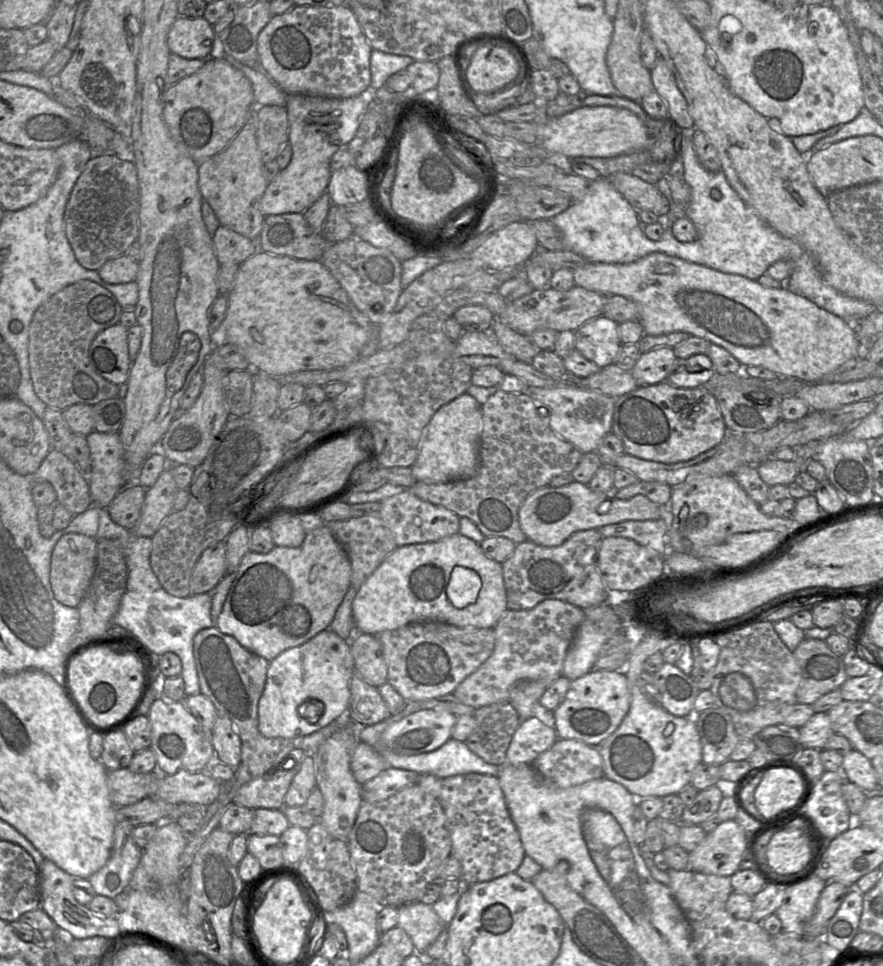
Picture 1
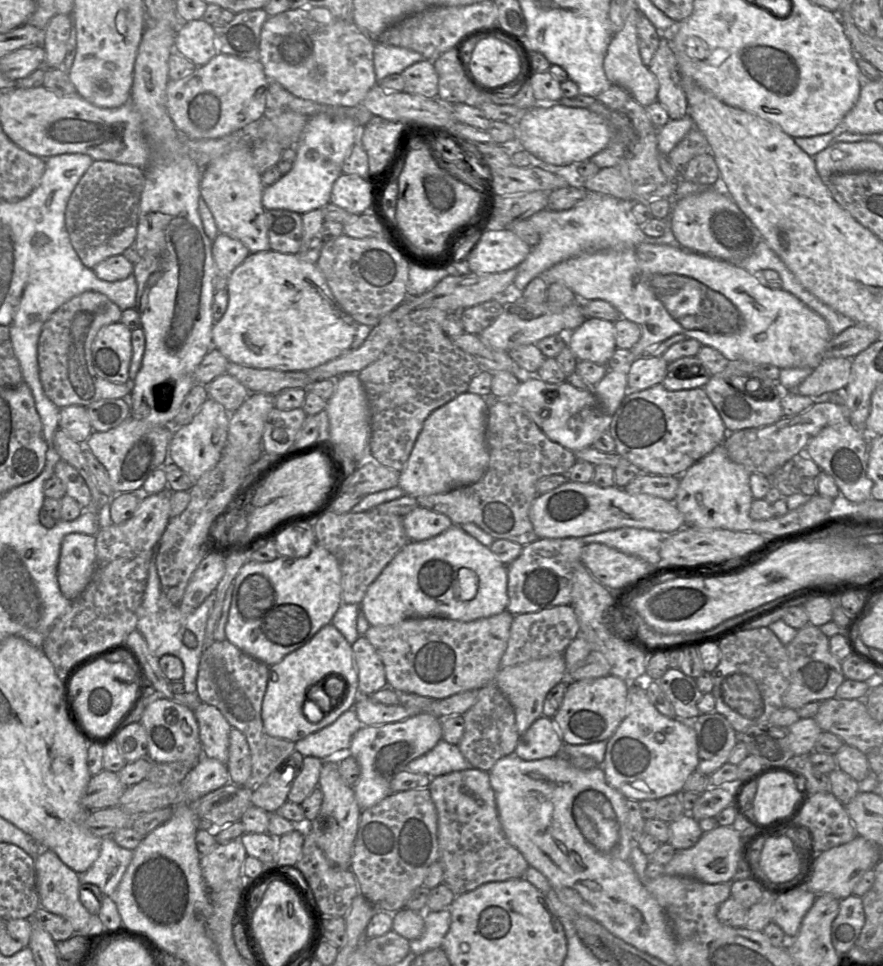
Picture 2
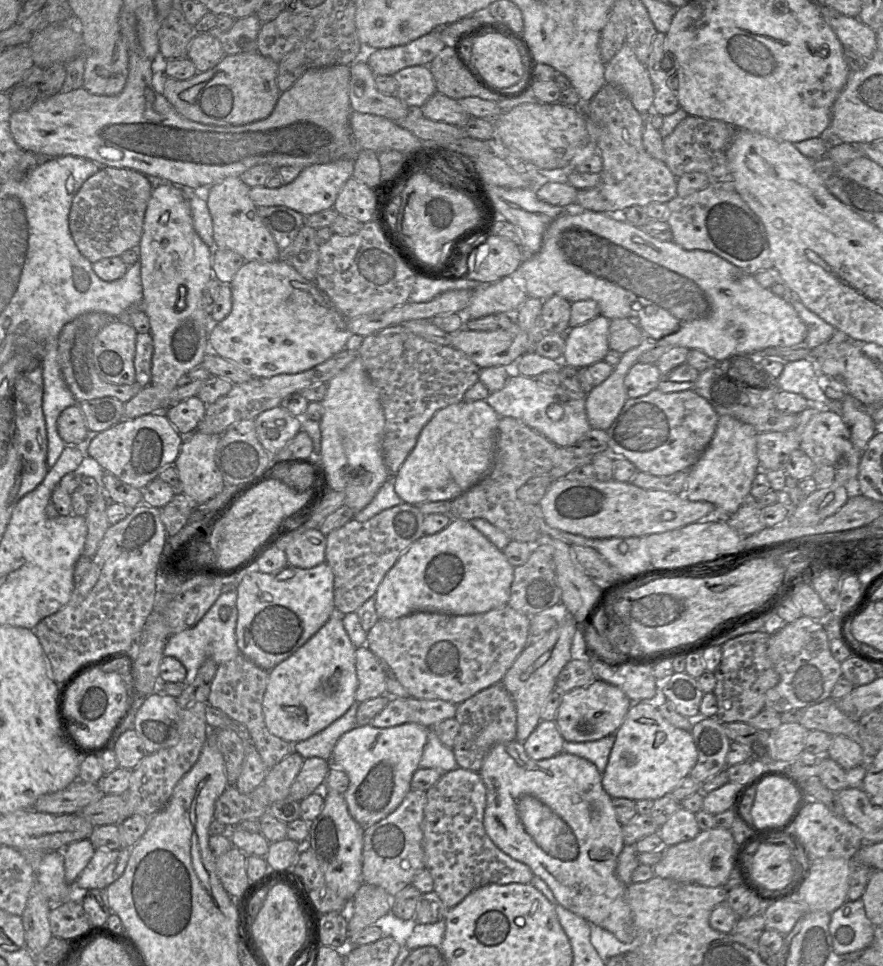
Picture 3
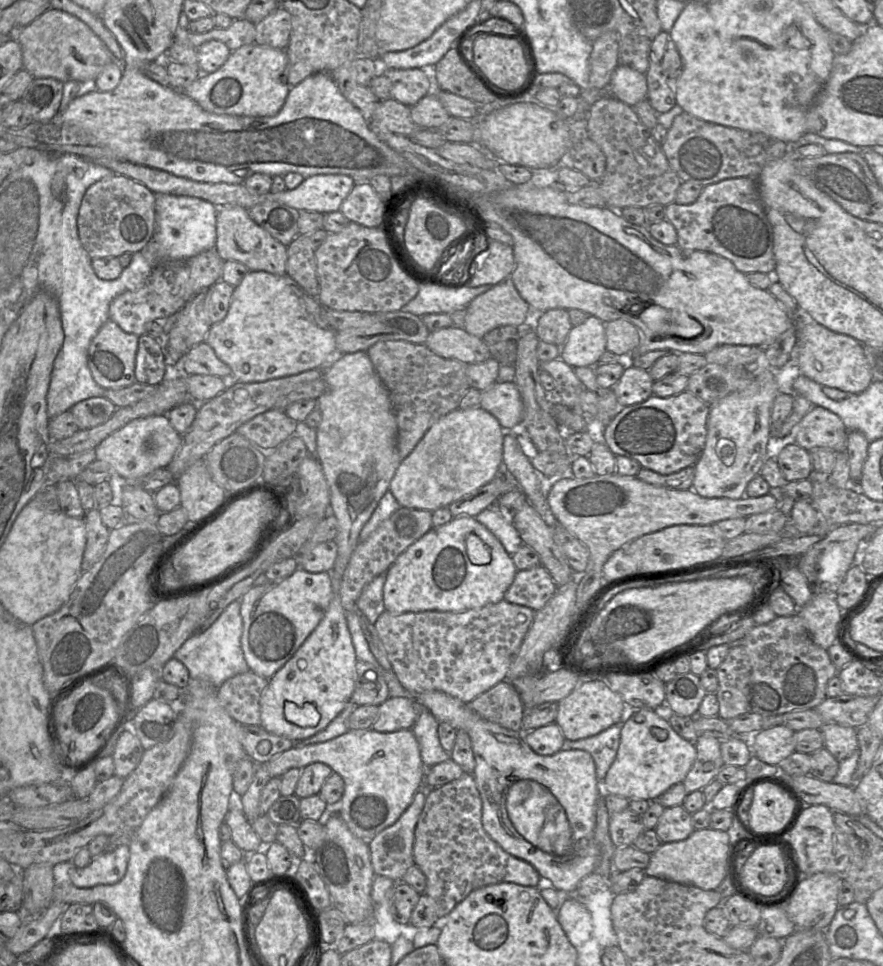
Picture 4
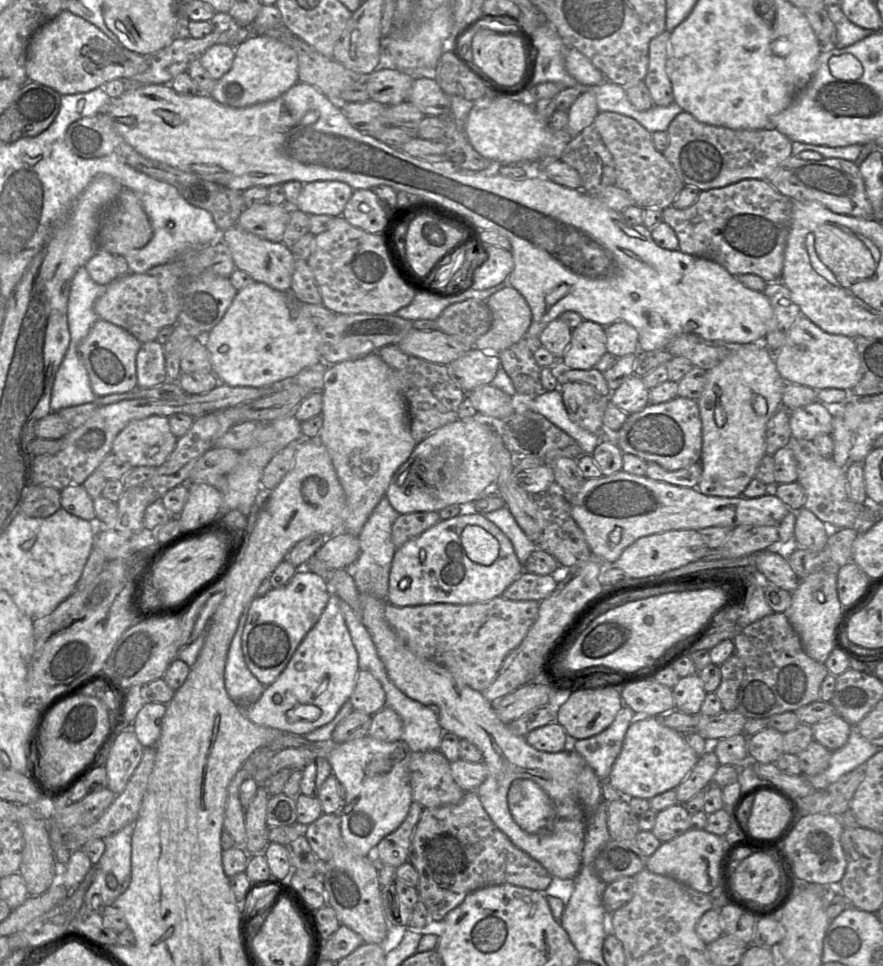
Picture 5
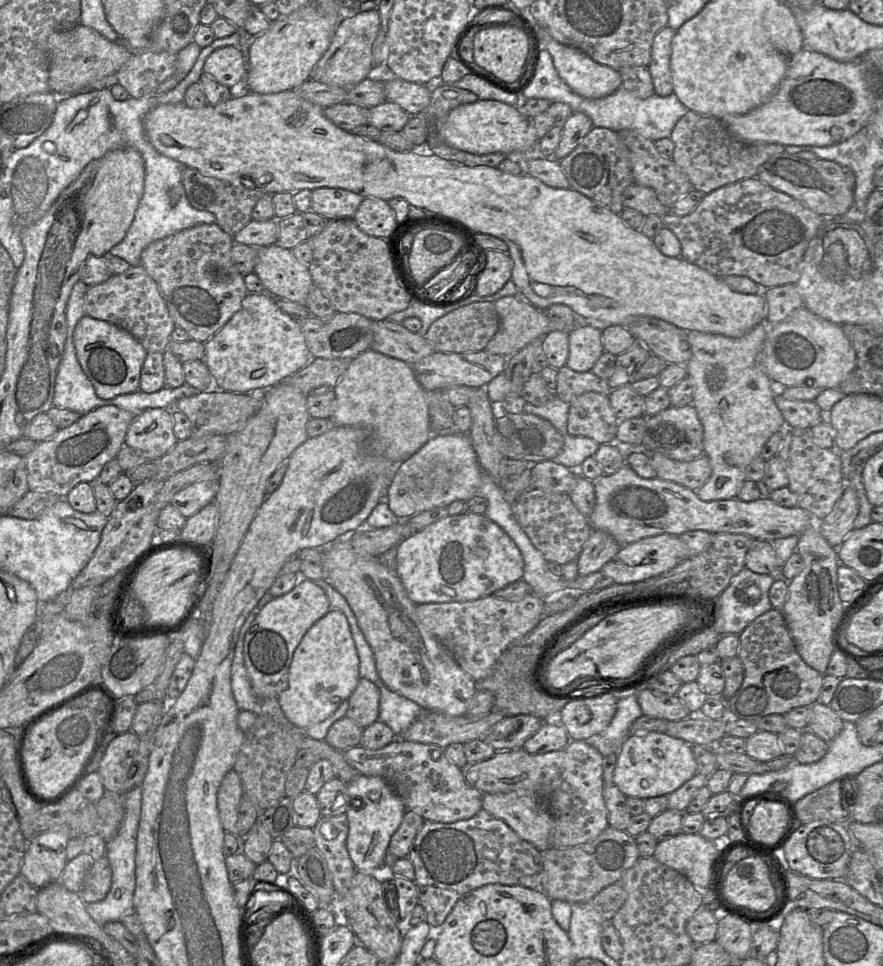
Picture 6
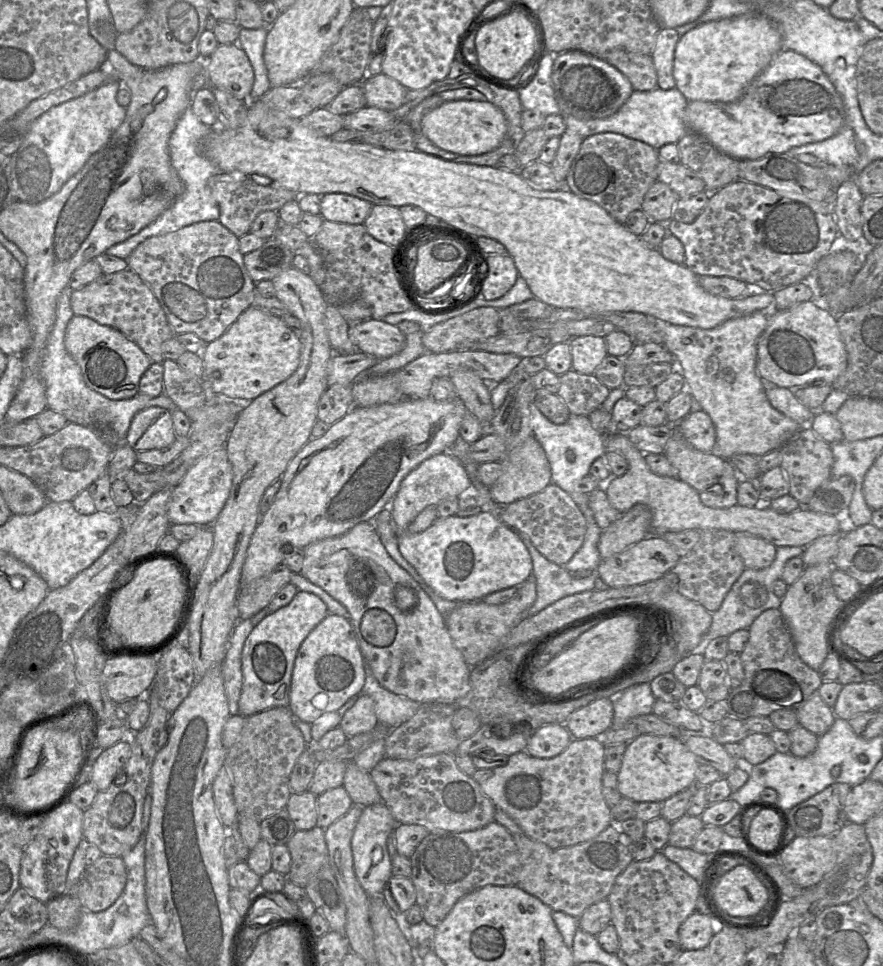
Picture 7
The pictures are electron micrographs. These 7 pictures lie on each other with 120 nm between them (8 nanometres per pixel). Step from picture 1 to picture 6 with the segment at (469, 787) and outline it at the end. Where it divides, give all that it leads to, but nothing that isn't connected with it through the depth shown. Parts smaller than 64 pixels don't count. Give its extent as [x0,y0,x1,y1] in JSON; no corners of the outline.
[407,809,541,927]

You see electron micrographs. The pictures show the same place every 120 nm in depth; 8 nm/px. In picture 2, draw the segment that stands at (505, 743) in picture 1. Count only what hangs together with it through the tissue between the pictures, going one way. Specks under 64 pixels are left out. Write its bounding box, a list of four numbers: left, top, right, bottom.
[458,682,520,772]

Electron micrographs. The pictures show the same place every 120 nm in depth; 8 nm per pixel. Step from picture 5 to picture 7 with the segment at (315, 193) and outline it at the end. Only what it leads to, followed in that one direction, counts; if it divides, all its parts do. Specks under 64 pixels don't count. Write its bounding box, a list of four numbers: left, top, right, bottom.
[320,193,372,224]

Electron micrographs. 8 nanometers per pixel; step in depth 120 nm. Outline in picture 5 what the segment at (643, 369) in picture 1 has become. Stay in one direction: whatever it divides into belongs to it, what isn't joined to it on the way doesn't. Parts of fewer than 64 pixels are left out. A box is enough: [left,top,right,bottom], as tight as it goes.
[609,374,649,414]

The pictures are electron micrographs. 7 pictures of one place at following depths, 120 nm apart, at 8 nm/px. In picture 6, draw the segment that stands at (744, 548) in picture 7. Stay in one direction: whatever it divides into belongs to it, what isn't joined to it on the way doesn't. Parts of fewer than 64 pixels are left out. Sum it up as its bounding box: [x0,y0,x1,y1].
[745,539,782,580]

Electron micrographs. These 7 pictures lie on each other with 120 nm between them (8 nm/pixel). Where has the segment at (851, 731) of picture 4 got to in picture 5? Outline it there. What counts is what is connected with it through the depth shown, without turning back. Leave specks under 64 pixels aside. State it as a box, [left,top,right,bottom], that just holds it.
[810,713,852,751]

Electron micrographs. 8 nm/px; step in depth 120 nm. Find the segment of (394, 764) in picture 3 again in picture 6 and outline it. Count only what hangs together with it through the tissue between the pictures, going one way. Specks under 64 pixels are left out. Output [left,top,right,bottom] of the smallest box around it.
[346,774,406,874]

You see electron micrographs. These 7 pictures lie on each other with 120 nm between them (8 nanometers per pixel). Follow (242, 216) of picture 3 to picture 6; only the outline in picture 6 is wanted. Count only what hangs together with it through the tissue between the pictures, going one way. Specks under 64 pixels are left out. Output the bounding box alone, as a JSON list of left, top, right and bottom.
[255,244,314,304]

